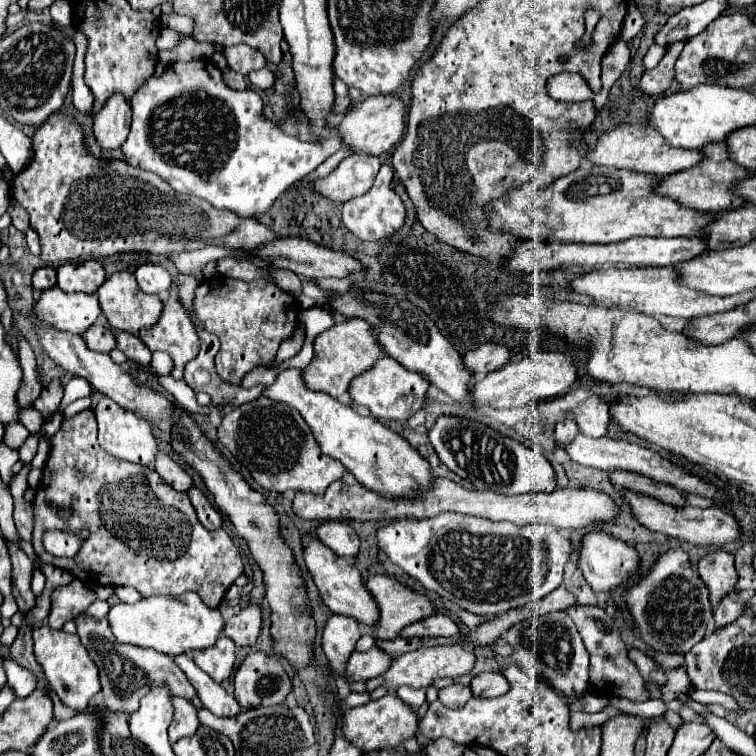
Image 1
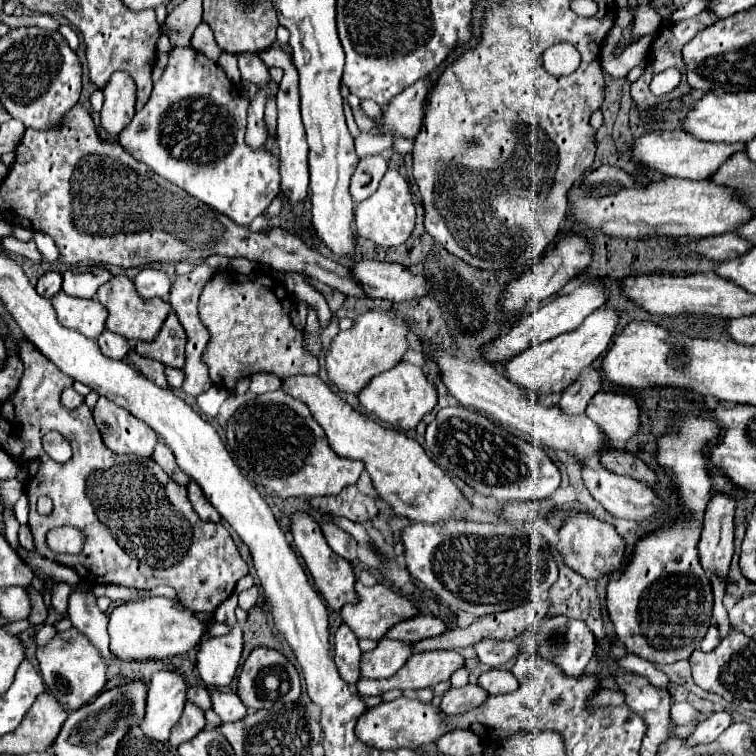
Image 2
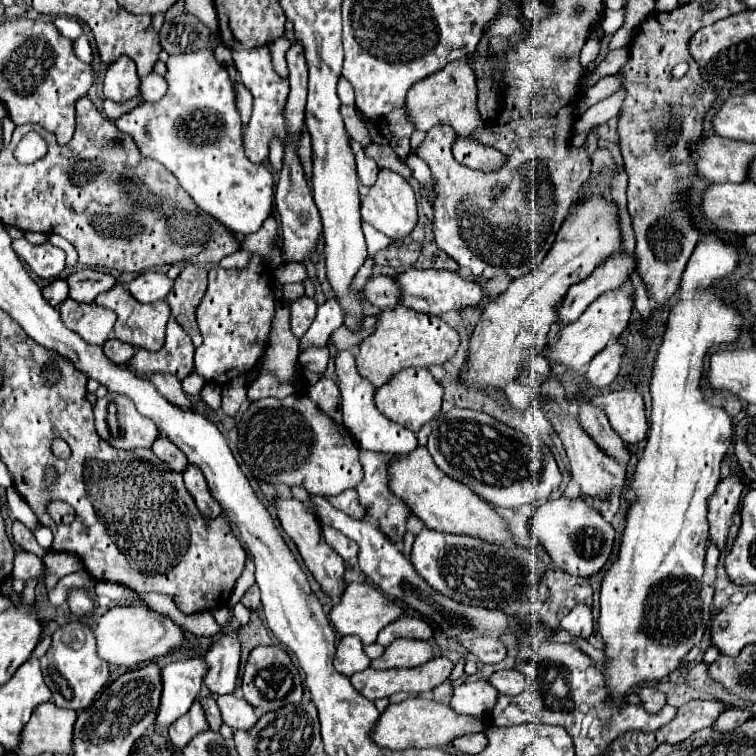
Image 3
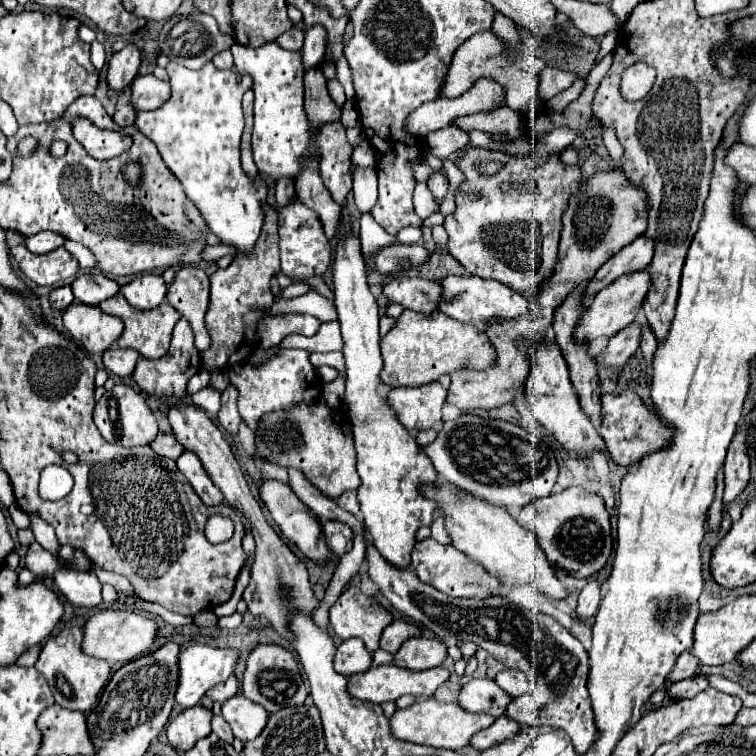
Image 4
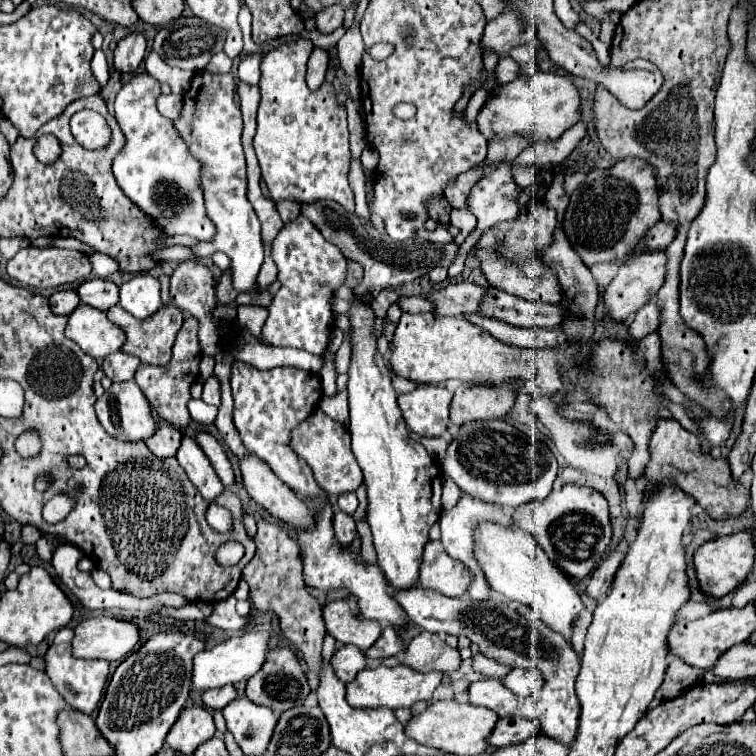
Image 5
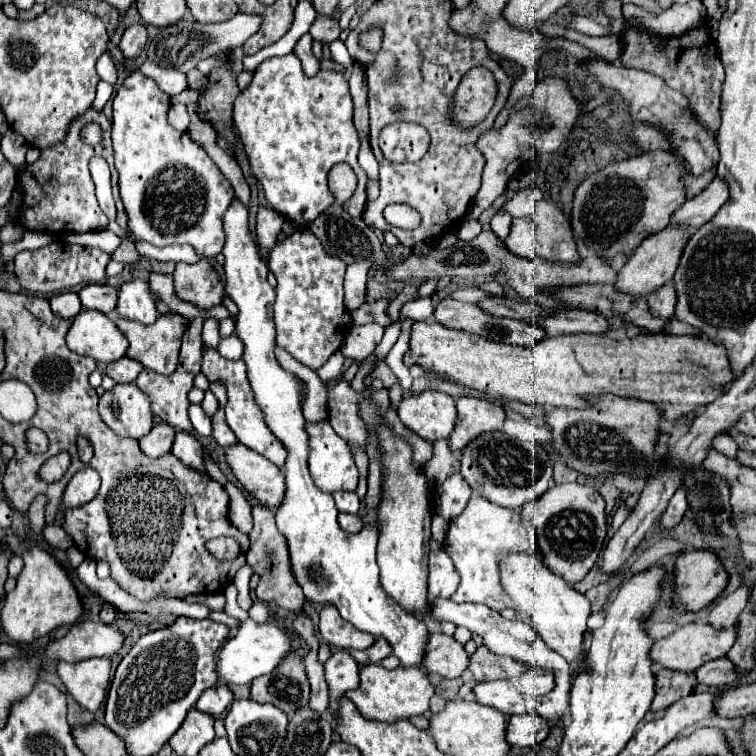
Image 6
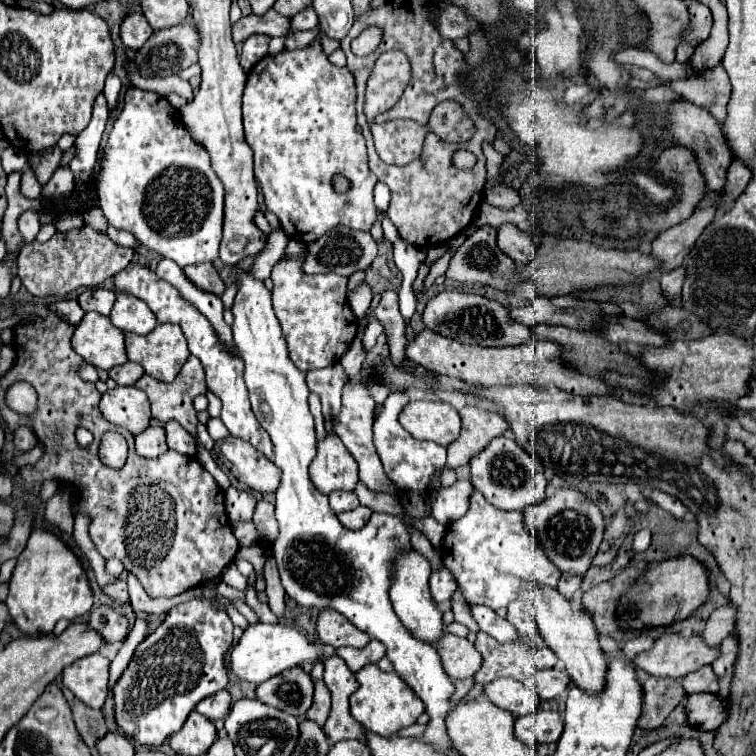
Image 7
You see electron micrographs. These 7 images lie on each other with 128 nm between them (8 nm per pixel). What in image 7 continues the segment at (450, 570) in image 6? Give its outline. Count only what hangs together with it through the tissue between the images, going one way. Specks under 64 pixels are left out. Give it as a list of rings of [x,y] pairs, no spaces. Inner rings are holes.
[[[442,566],[436,572],[432,572],[432,576],[430,576],[430,592],[432,592],[436,602],[450,600],[450,596],[454,594],[456,588],[458,588],[458,584],[456,584],[454,576],[448,572],[446,566]]]

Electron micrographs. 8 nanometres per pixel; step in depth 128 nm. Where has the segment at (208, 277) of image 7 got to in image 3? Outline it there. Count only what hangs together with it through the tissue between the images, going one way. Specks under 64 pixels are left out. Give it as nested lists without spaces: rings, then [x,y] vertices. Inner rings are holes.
[[[184,266],[180,276],[174,280],[166,302],[176,322],[188,332],[194,346],[202,344],[202,336],[196,324],[196,308],[206,292],[206,270],[202,266]]]

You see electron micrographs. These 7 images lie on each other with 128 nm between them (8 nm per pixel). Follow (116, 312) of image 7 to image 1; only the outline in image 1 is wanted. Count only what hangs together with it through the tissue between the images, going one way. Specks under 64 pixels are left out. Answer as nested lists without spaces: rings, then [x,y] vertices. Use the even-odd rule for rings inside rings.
[[[142,264],[134,274],[146,294],[160,294],[172,286],[172,276],[158,264]]]

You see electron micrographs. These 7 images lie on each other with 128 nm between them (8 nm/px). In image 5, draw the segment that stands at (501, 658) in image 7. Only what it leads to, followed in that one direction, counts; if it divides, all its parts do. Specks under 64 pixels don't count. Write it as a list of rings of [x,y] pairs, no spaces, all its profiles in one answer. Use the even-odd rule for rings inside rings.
[[[474,654],[474,656],[472,656],[472,670],[474,670],[474,672],[480,672],[480,674],[484,674],[484,676],[488,676],[488,678],[498,678],[498,680],[502,680],[512,668],[500,664],[500,662],[492,660],[492,658],[486,658],[484,654]]]

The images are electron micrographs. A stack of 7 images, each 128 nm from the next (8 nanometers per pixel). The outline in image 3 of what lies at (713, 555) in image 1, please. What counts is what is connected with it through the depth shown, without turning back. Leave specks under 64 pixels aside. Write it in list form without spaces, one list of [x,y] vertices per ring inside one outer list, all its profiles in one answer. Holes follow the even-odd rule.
[[[728,474],[720,480],[714,496],[708,502],[708,522],[710,532],[708,538],[716,542],[716,546],[722,550],[726,544],[728,528],[732,526],[732,512],[736,510],[742,494],[742,482],[738,474]]]

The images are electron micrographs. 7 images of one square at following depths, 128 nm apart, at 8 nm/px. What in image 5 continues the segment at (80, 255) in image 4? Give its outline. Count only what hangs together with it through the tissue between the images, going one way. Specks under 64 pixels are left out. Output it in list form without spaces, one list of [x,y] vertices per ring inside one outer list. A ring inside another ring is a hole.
[[[92,254],[90,260],[92,260],[92,266],[94,266],[94,272],[100,278],[108,278],[110,274],[114,274],[118,270],[118,262],[108,254]]]

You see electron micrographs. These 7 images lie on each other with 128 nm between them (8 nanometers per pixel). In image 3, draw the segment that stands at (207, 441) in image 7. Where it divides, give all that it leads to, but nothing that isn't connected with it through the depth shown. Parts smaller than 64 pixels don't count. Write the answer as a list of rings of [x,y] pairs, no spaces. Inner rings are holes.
[[[206,384],[202,388],[202,392],[200,392],[200,400],[208,408],[212,408],[214,412],[218,412],[220,410],[220,402],[222,402],[222,386],[218,386],[218,384]]]

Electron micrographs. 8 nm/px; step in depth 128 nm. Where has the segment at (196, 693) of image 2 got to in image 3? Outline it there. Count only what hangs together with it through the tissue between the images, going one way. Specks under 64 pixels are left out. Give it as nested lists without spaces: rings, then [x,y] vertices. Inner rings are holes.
[[[200,698],[200,704],[206,712],[206,720],[210,724],[210,730],[212,732],[218,732],[220,726],[222,726],[222,718],[220,718],[220,710],[218,710],[218,704],[214,698]]]

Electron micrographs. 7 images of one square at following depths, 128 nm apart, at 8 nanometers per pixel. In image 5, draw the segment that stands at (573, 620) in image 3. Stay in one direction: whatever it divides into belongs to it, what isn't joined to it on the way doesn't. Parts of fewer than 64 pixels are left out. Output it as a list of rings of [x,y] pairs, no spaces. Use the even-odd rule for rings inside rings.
[[[624,536],[622,542],[620,542],[614,550],[610,550],[608,556],[606,556],[606,558],[598,564],[598,568],[592,572],[590,582],[588,582],[588,588],[586,588],[586,592],[588,592],[592,598],[600,600],[600,598],[606,594],[606,590],[608,590],[614,574],[616,574],[616,570],[620,568],[622,560],[624,560],[626,548],[628,548],[628,540],[626,540],[626,536]]]

